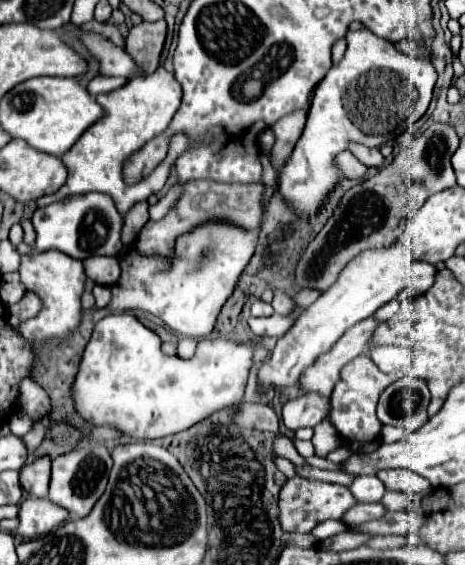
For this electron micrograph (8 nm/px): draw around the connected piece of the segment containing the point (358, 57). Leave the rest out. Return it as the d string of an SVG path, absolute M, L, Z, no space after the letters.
M366 28L348 32L346 42L348 42L348 48L346 48L344 58L338 64L334 64L328 70L328 74L322 78L322 82L316 86L312 104L308 110L306 128L280 174L280 194L284 202L290 206L290 210L294 212L294 216L302 220L312 220L324 208L326 200L330 198L338 182L344 180L342 170L336 166L334 160L340 152L348 150L348 142L366 144L368 148L380 148L382 144L396 140L414 122L418 122L428 110L436 76L438 76L434 66L428 60L416 60L416 58L406 56L392 42L376 38Z

